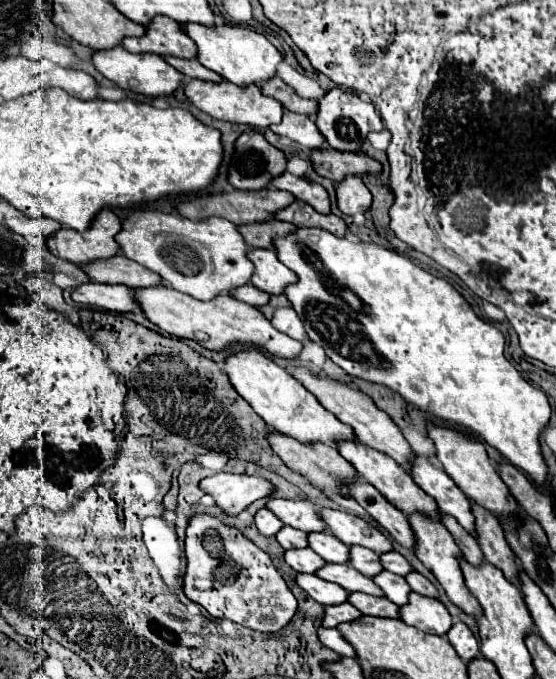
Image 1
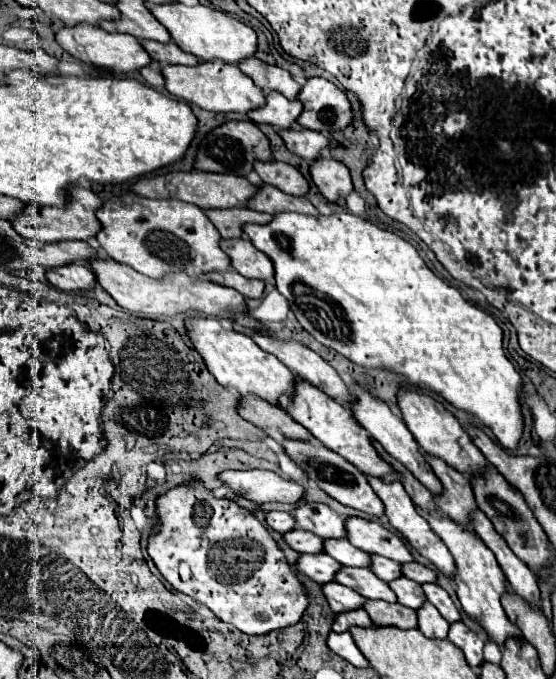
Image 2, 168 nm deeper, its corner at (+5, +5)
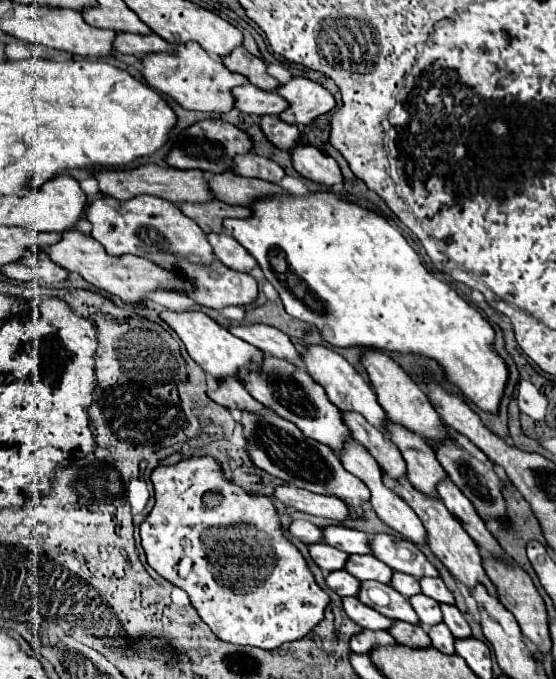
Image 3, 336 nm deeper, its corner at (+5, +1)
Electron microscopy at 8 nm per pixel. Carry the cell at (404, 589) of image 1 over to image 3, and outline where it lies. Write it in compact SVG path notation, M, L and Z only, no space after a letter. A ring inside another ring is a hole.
M414 595L410 597L410 605L414 607L414 611L418 613L418 617L422 619L422 625L424 627L432 627L436 623L442 623L442 615L440 615L440 605L426 597L426 595Z

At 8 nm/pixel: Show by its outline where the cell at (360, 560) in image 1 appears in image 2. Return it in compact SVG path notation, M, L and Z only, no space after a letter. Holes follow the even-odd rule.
M372 555L372 567L370 571L374 571L382 581L390 583L392 579L400 577L400 563L392 561L392 559L384 559L382 555Z

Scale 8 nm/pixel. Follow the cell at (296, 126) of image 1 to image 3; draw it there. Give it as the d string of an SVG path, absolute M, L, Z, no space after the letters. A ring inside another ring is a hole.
M252 83L240 85L232 89L234 95L234 107L242 113L260 117L260 115L280 115L284 109L288 109L288 103L278 93L260 91Z

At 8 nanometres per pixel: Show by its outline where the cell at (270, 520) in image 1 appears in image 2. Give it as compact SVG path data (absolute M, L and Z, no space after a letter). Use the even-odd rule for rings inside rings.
M282 511L266 513L266 523L268 523L268 527L272 527L278 533L286 533L286 531L292 531L296 527L294 517L290 513L282 513Z

